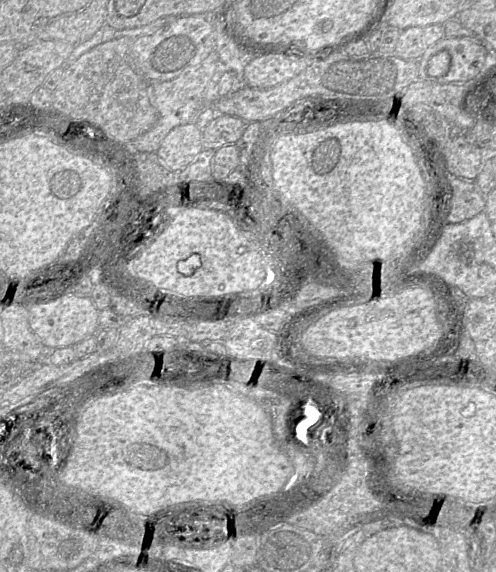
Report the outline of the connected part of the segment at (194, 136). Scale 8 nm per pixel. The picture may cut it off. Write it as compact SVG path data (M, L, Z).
M195 123L174 127L163 139L157 155L171 171L180 171L189 165L204 149L201 131Z

